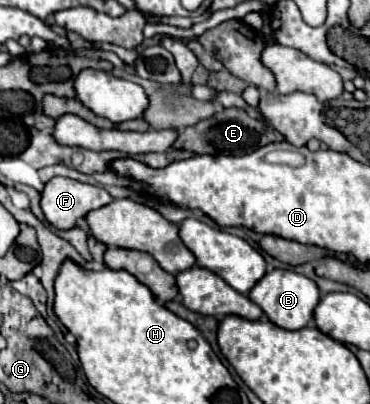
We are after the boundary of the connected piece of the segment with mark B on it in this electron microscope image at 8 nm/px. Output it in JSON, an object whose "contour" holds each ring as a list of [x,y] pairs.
{"contour":[[[273,270],[267,272],[257,284],[255,288],[249,292],[249,298],[261,306],[261,310],[269,316],[269,320],[273,324],[277,324],[279,328],[285,330],[301,330],[305,326],[311,324],[313,320],[313,310],[321,300],[321,290],[317,288],[317,284],[293,270]]]}

